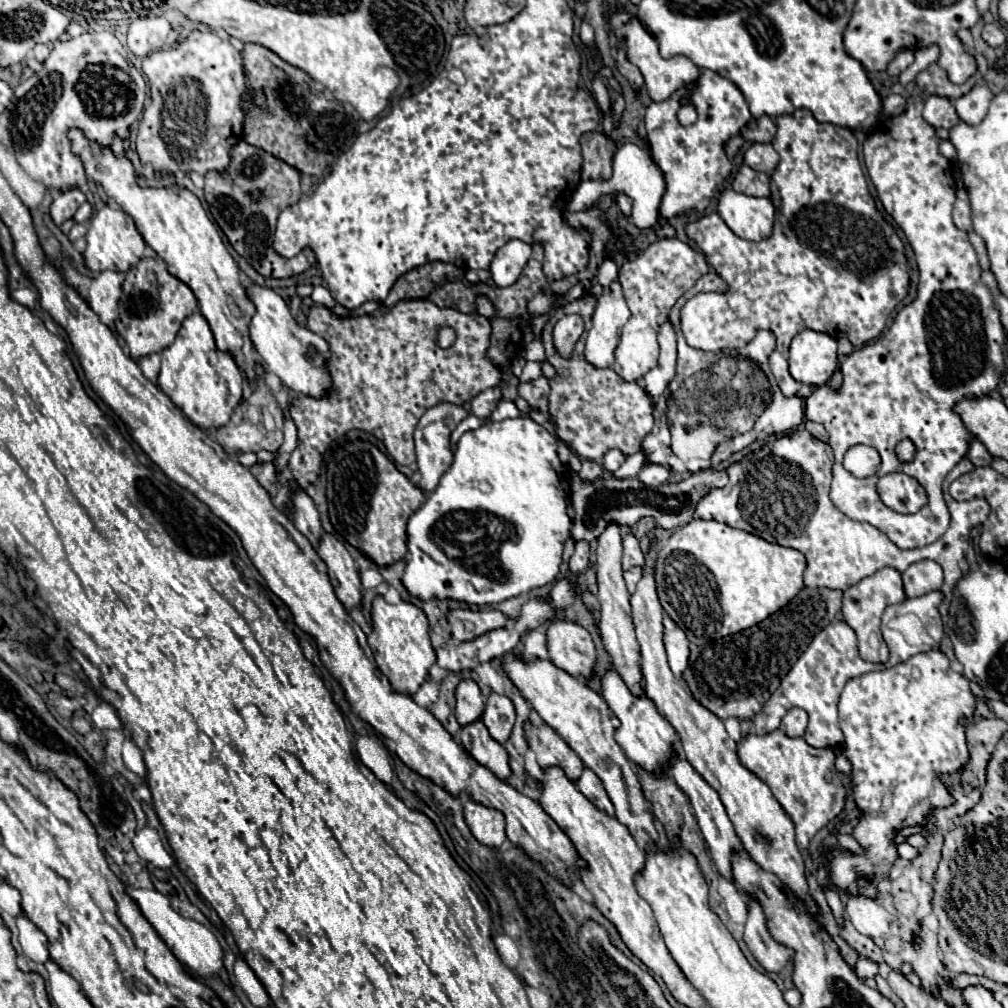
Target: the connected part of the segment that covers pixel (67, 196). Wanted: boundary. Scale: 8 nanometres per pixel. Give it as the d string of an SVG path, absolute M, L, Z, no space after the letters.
M72 187L60 195L54 197L54 203L50 207L50 213L52 213L52 219L56 225L62 225L66 219L70 219L76 209L84 203L84 193L78 189L78 187Z

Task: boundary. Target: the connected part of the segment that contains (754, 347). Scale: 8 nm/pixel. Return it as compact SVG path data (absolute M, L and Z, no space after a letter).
M758 331L758 335L746 347L746 355L770 355L774 351L774 335L770 331Z

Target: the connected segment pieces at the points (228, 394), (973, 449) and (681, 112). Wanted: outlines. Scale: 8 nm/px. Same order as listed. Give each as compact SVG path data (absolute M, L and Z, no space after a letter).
M194 311L182 321L182 327L170 347L162 351L162 369L158 387L184 411L184 415L198 427L222 427L228 423L234 407L242 399L244 375L236 365L232 353L220 351L206 317Z
M972 439L972 441L970 441L966 457L968 457L976 467L988 465L988 449L984 449L984 445L982 445L980 441L976 441L976 439Z
M682 103L678 109L678 121L682 125L692 125L696 121L696 109L692 103Z

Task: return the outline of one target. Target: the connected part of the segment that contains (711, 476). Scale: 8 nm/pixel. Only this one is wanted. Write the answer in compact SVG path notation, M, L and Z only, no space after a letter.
M698 471L684 481L666 483L660 487L648 487L640 479L596 479L594 483L582 483L578 475L572 475L572 503L576 507L576 521L570 533L574 541L596 541L596 537L606 529L608 521L632 527L640 517L646 515L656 517L656 523L664 529L686 525L694 519L694 507L700 497L712 487L726 485L726 481L728 477L724 471Z

